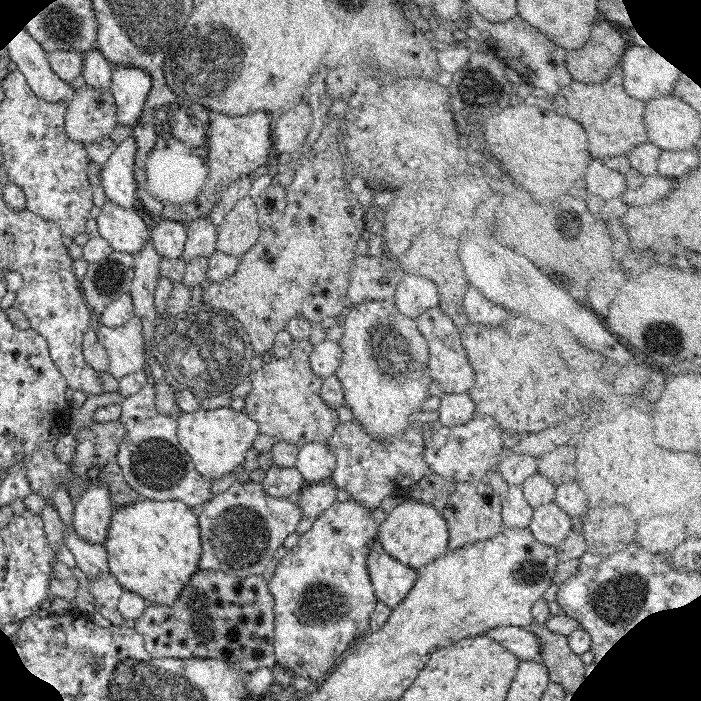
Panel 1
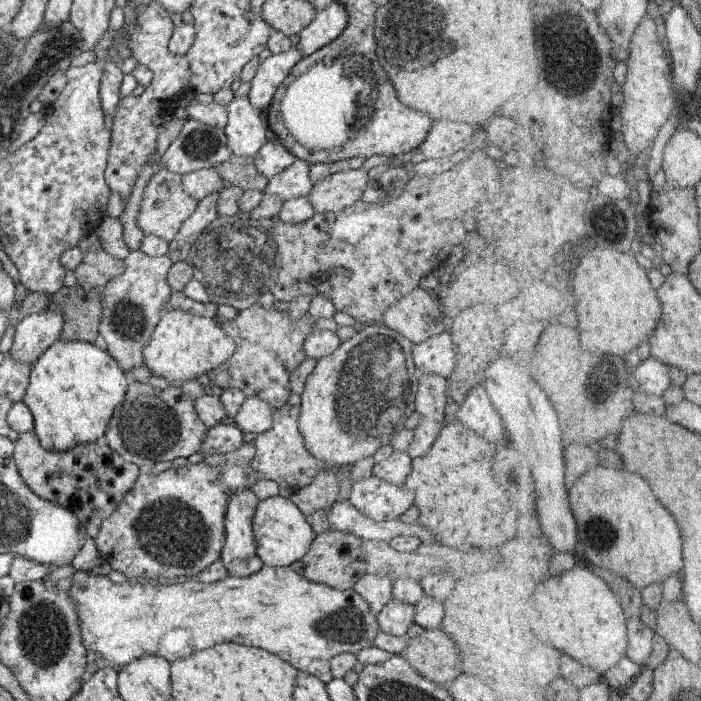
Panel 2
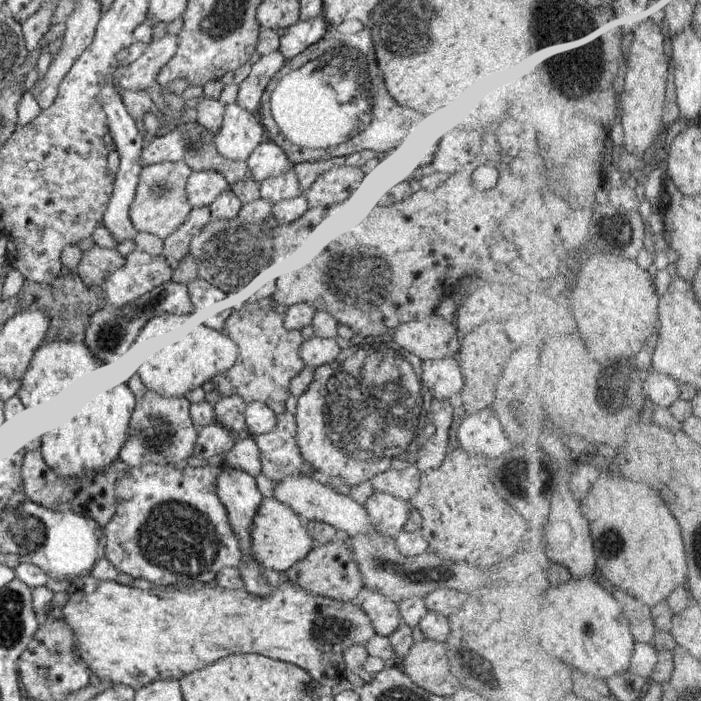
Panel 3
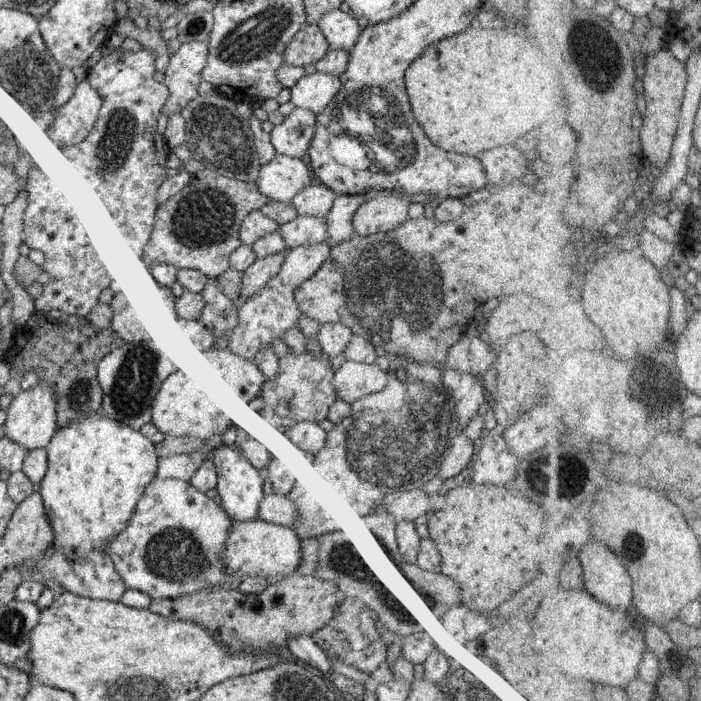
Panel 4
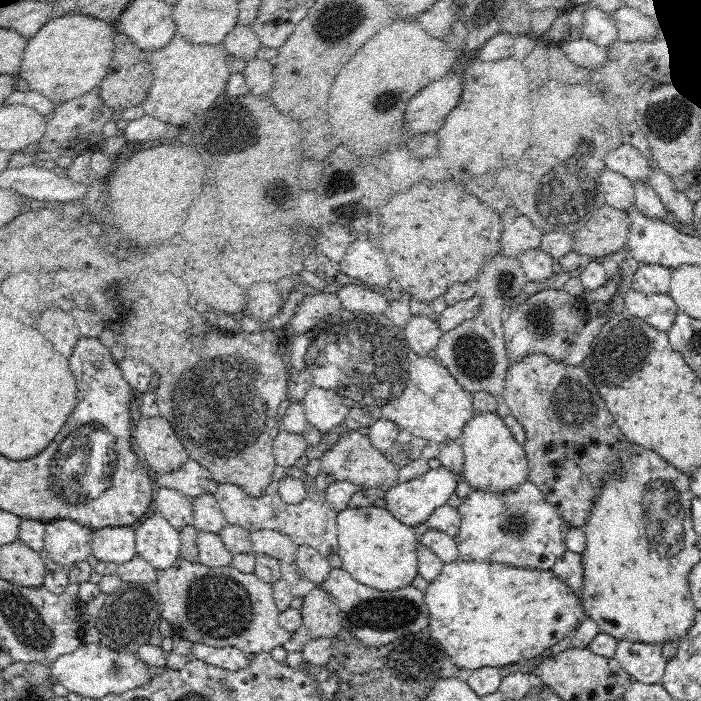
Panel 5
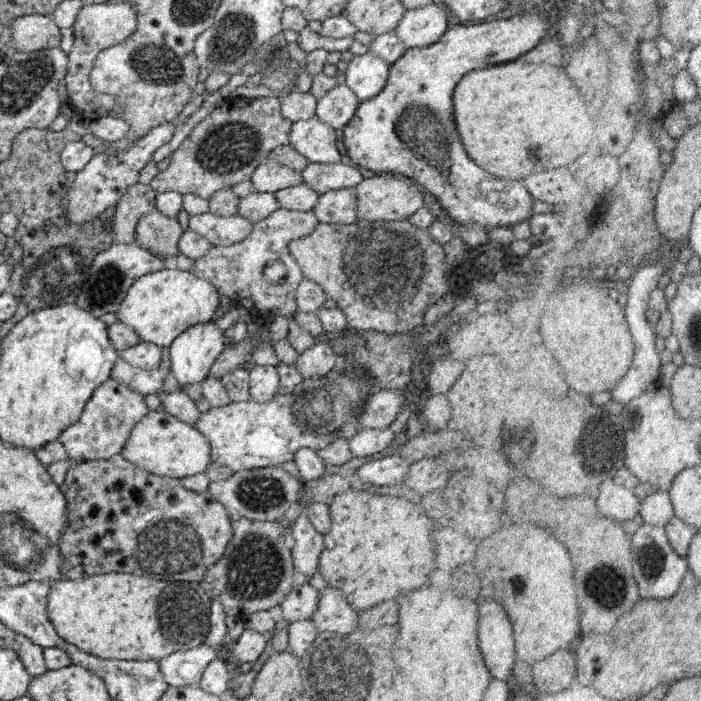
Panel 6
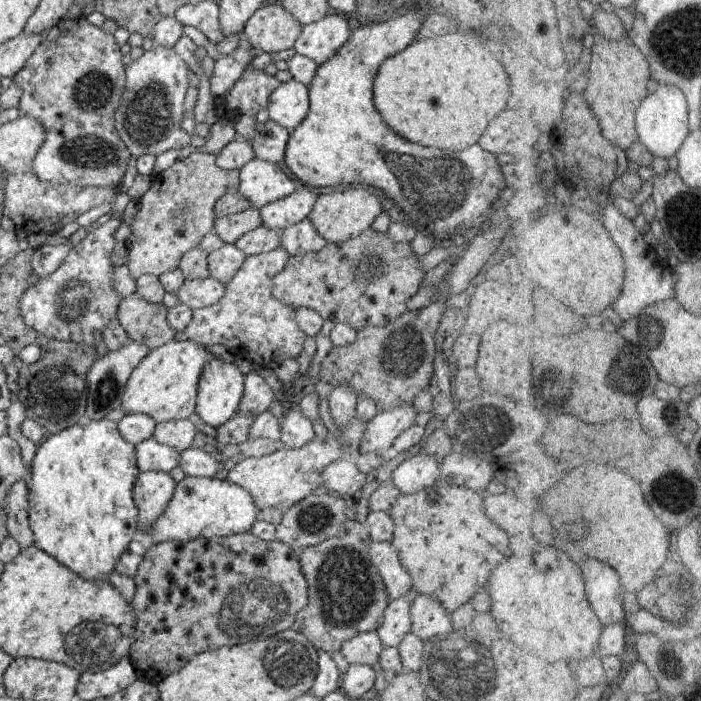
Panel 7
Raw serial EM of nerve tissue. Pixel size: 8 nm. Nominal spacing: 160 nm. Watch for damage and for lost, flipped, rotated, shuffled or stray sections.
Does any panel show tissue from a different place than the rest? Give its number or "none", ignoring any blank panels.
none

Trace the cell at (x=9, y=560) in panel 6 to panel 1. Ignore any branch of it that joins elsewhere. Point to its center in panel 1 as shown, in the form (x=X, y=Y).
(x=488, y=584)

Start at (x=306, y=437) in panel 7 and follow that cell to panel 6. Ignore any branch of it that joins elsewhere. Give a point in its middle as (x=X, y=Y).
(x=265, y=383)

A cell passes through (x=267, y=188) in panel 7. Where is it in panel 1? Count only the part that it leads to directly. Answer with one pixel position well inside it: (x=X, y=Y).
(x=124, y=229)

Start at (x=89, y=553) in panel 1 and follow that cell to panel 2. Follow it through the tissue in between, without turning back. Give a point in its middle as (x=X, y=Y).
(x=10, y=382)

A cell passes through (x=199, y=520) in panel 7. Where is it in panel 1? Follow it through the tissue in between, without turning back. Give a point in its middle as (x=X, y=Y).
(x=416, y=535)

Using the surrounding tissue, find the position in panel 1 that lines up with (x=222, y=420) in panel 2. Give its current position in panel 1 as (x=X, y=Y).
(x=293, y=485)

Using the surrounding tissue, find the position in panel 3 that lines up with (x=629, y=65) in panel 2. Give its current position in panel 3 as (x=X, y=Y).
(x=630, y=67)

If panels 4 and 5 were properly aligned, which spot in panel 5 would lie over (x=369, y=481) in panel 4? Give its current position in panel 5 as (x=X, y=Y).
(x=409, y=368)

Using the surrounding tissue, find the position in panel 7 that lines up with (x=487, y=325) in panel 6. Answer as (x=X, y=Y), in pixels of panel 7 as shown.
(x=484, y=288)

